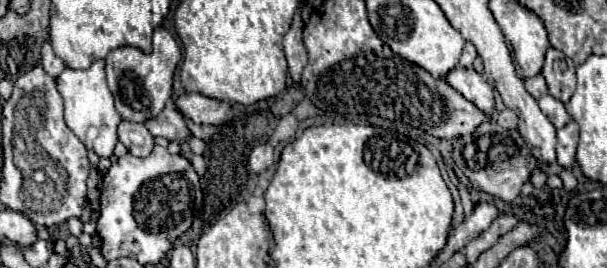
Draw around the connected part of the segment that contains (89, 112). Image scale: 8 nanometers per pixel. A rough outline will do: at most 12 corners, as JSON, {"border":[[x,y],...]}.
{"border":[[105,62],[65,68],[65,122],[97,156],[113,156],[121,116]]}

